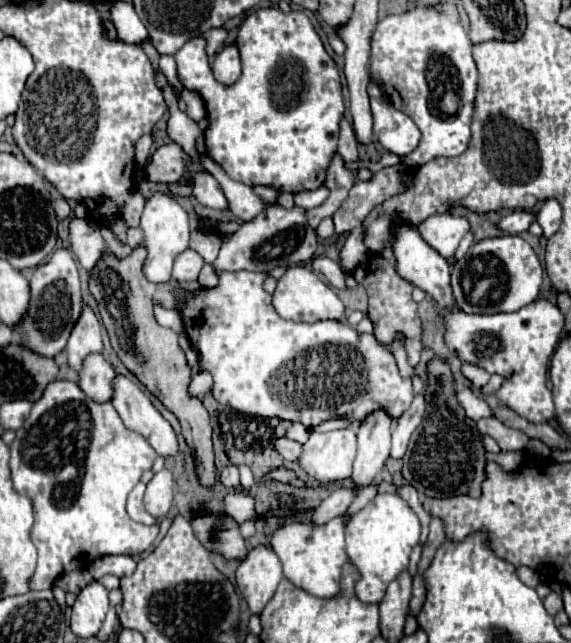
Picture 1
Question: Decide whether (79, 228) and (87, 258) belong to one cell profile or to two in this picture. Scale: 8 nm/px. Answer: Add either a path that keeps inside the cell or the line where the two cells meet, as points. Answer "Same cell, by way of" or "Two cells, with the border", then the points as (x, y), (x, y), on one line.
Same cell, by way of (83, 253)

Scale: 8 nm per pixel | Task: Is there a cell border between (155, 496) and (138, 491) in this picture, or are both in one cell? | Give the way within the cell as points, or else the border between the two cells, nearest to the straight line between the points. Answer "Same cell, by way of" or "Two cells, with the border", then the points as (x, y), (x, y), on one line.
Two cells, with the border (146, 481), (146, 490), (143, 496), (143, 504), (146, 508), (146, 511), (151, 516), (153, 516), (153, 518), (156, 518), (158, 520)

